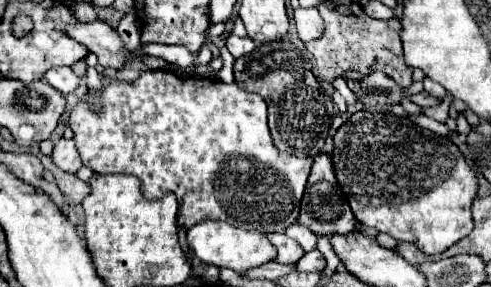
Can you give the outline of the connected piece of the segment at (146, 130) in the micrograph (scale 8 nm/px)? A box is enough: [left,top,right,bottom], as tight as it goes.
[69,71,313,233]

